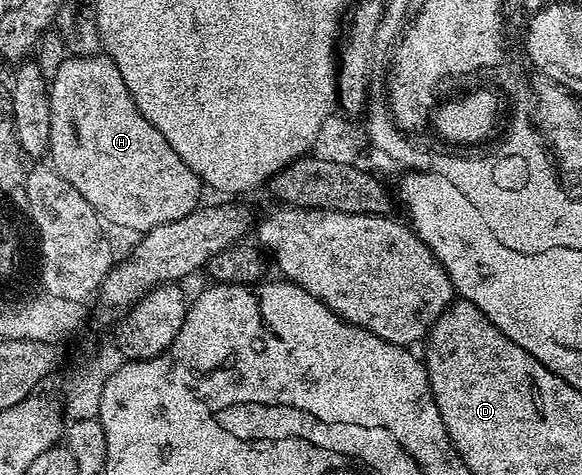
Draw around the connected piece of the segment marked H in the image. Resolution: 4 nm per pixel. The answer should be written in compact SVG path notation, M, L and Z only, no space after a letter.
M98 53L65 58L48 89L50 141L47 155L53 158L51 166L60 173L63 181L75 185L75 189L83 193L106 224L114 223L125 231L144 233L159 225L167 225L167 221L179 221L197 210L202 202L201 179L185 164L183 157L167 145L163 133L139 113L131 93L127 93L119 69L115 69L115 61L111 61L108 55Z

